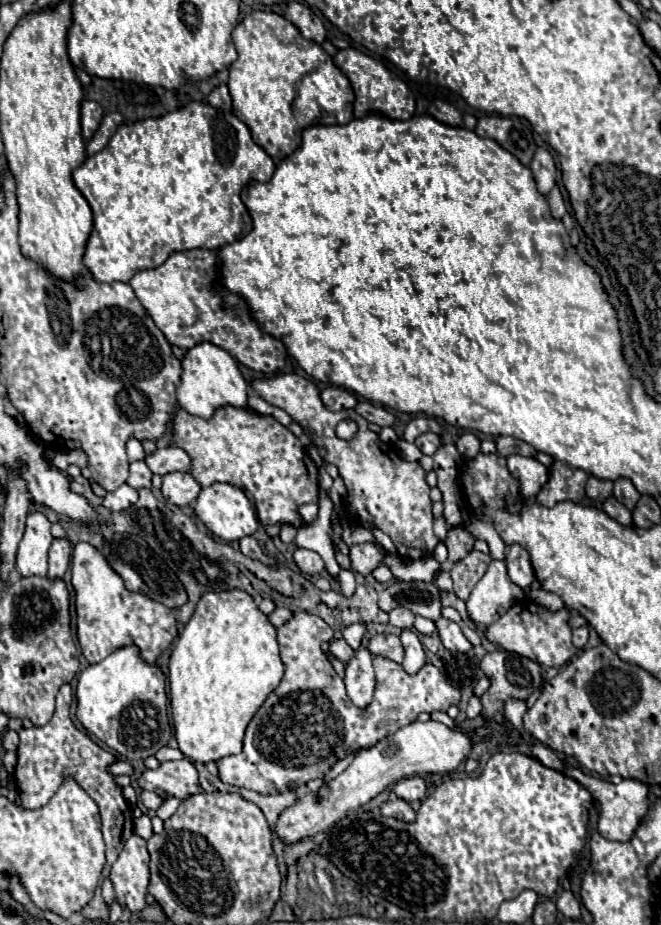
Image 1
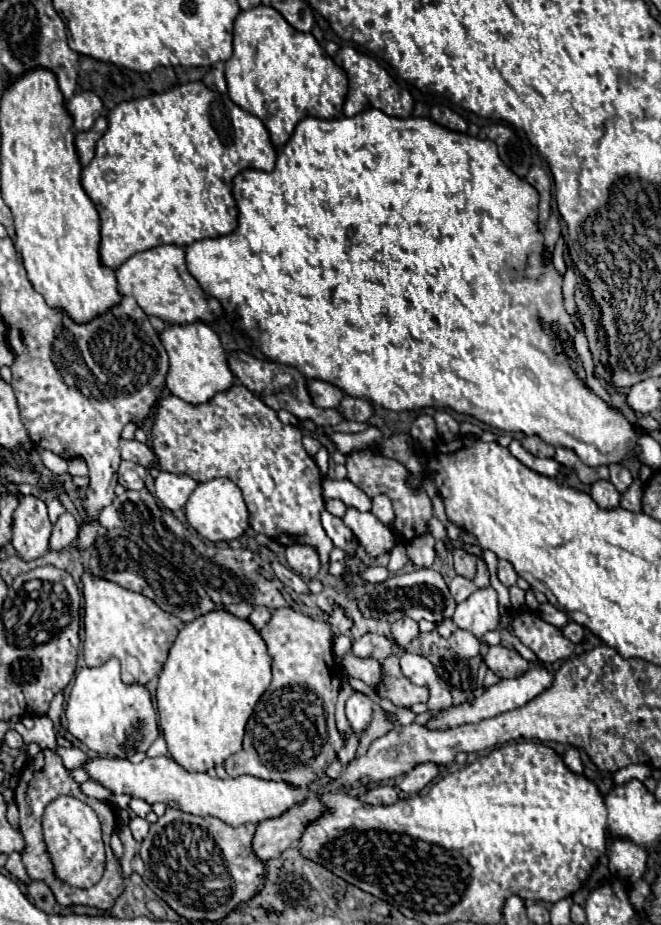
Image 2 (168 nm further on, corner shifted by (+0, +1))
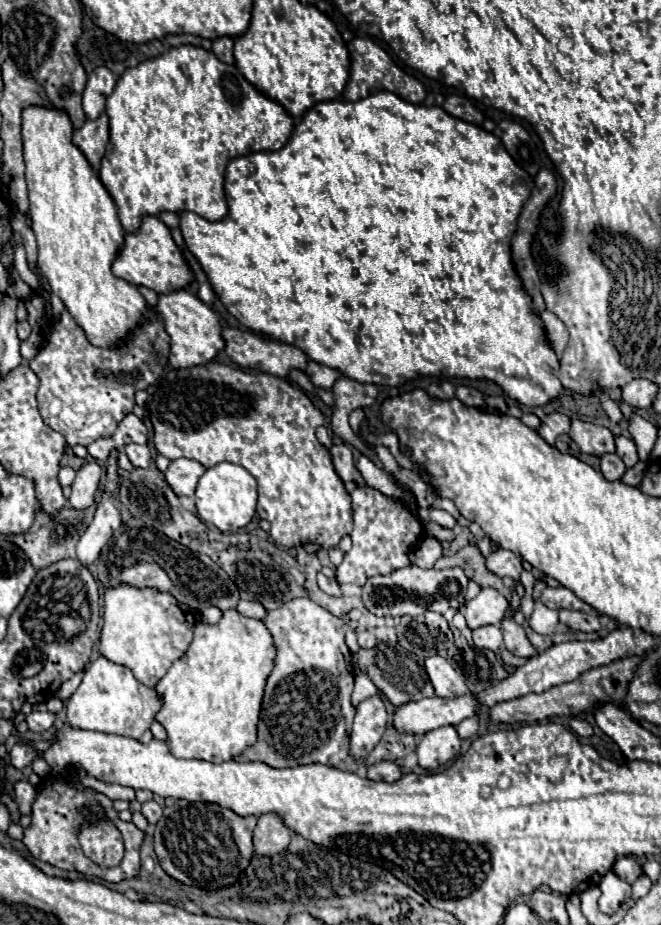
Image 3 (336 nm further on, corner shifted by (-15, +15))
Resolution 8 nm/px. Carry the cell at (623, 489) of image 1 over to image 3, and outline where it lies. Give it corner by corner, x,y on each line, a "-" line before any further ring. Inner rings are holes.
616,435
614,441
616,441
616,455
624,461
626,467
634,467
638,463
638,453
636,453
634,441
624,435

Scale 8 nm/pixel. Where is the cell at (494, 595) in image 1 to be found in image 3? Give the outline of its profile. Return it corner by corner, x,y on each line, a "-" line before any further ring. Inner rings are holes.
482,589
476,599
466,601
462,605
462,615
470,629
478,629
484,625
500,625
504,613
508,609
508,601
496,589

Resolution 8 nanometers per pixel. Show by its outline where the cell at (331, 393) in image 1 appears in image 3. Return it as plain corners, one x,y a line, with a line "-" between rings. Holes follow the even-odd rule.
308,361
304,373
310,377
310,381
320,387
320,389
332,389
334,381
340,377
340,373
332,367
326,367
326,365
320,365
316,361

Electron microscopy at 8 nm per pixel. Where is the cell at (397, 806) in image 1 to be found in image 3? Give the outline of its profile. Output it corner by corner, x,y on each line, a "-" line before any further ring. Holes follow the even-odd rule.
376,761
372,765
368,765
368,779
372,781
398,781
402,777
402,771
396,763
392,761

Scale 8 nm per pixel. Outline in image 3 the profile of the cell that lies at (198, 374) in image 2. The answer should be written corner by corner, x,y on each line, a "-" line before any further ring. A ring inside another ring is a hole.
176,289
172,293
160,293
156,303
156,313
164,321
164,329
170,335
170,365
172,367
194,367
204,365
224,349
220,315
202,303
194,293
186,289

